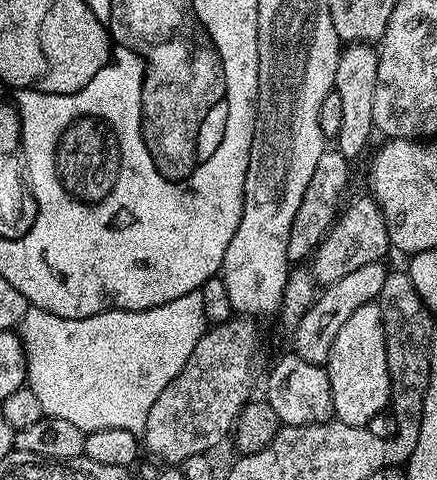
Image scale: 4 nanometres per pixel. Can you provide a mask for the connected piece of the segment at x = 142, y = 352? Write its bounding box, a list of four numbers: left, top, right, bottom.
[18,291,209,433]

